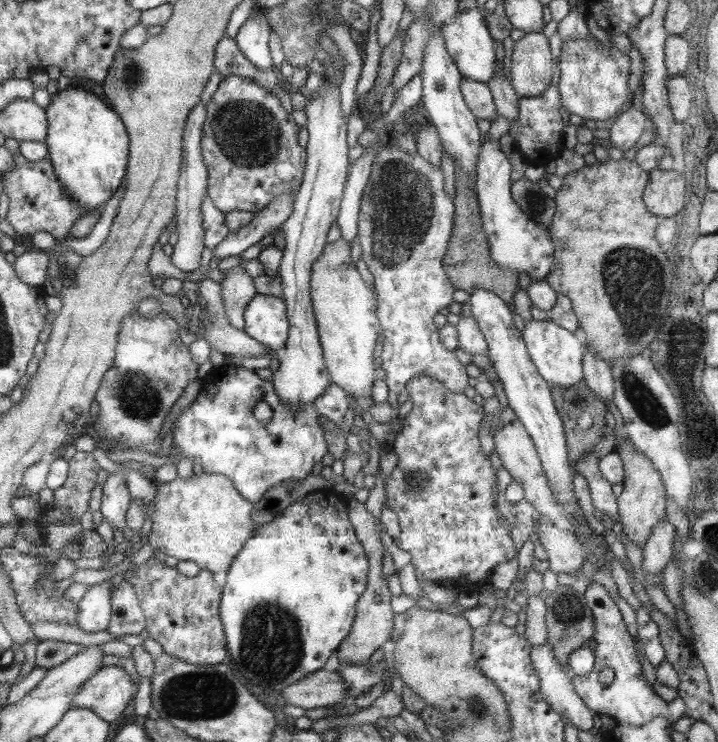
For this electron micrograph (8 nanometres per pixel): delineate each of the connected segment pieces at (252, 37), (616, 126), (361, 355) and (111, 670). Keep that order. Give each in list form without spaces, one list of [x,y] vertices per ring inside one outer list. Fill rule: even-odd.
[[[259,9],[260,14],[256,18],[249,18],[240,27],[236,42],[242,54],[250,59],[256,68],[268,70],[272,67],[272,58],[268,50],[270,42],[270,23],[266,18],[266,9]]]
[[[633,105],[620,117],[613,119],[609,132],[600,136],[622,152],[628,151],[634,148],[644,134],[646,119],[642,110]]]
[[[340,237],[326,244],[323,253],[314,262],[311,274],[313,313],[333,383],[344,390],[348,397],[372,398],[372,352],[378,344],[381,321],[376,316],[376,292],[372,292],[358,274],[350,256],[350,245],[350,242]]]
[[[116,665],[103,666],[83,686],[75,706],[91,708],[106,722],[118,720],[134,696],[134,684],[124,669]]]

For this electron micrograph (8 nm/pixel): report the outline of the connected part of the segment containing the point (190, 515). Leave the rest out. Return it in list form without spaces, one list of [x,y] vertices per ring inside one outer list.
[[[207,473],[192,475],[190,478],[174,478],[166,484],[157,483],[158,492],[154,502],[154,512],[151,515],[152,527],[148,543],[156,545],[164,554],[174,556],[178,560],[192,560],[202,570],[220,572],[228,570],[241,552],[244,542],[252,538],[256,526],[252,519],[254,503],[249,502],[238,492],[226,475]]]

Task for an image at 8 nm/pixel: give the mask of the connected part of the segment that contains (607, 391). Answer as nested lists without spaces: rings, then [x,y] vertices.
[[[585,350],[586,385],[601,402],[614,400],[614,378],[611,364],[598,358],[594,352]]]

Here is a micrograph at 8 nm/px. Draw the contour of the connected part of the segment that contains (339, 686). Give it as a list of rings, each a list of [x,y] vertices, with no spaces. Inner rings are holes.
[[[322,668],[281,690],[281,695],[287,704],[308,710],[344,702],[348,698],[346,687],[339,673]]]

